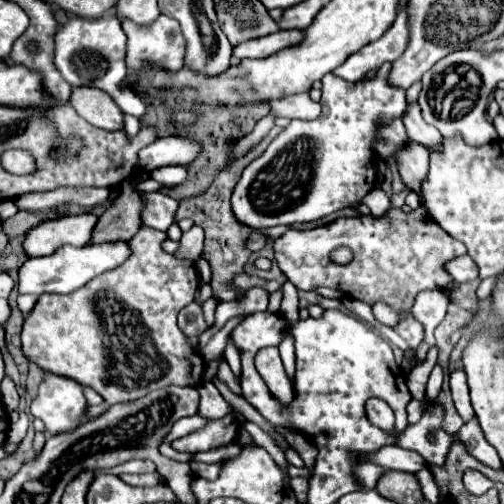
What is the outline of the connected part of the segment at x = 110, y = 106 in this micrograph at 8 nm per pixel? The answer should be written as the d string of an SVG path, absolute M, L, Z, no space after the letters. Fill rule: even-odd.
M75 87L69 105L91 125L107 131L123 129L123 111L115 105L109 93L97 87Z

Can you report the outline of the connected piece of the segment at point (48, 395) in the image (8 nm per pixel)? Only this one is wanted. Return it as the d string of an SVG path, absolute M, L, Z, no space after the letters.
M47 375L39 387L37 399L31 403L33 417L39 417L51 435L71 431L83 421L85 413L83 387L71 379Z

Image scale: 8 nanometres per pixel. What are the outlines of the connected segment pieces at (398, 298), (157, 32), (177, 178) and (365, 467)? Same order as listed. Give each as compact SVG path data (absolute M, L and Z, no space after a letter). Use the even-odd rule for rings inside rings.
M421 207L411 213L391 209L381 217L341 217L311 231L291 229L273 243L275 259L285 277L303 291L311 291L313 287L333 287L343 291L349 299L363 301L371 307L377 301L387 303L399 315L399 323L393 331L399 333L407 345L419 345L425 329L411 313L417 293L445 289L453 281L445 271L445 263L467 253L461 241L453 239L439 225L425 223L421 215ZM337 247L349 247L353 251L351 263L339 265L331 261L331 251Z
M159 15L159 19L149 27L139 27L139 25L131 23L131 21L125 21L123 31L127 35L127 67L129 67L129 73L127 73L125 83L129 87L131 87L131 75L135 75L135 71L139 71L145 61L155 63L157 67L171 69L171 71L183 67L183 61L185 61L185 37L181 35L181 27L179 27L179 23L175 19Z
M169 165L169 167L157 167L151 171L151 177L161 181L167 187L175 187L187 179L187 169L181 165Z
M359 463L353 469L353 475L355 475L357 483L361 483L361 487L369 491L369 489L375 489L375 483L383 475L383 469L379 465L375 465L375 463Z

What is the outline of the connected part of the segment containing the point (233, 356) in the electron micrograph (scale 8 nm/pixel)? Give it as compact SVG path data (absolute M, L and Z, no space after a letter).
M229 335L229 339L227 339L227 347L225 347L225 359L229 361L229 367L231 367L231 371L235 373L235 377L239 377L239 373L241 373L239 351L237 351L237 347L235 347L233 339L231 339L231 335Z

